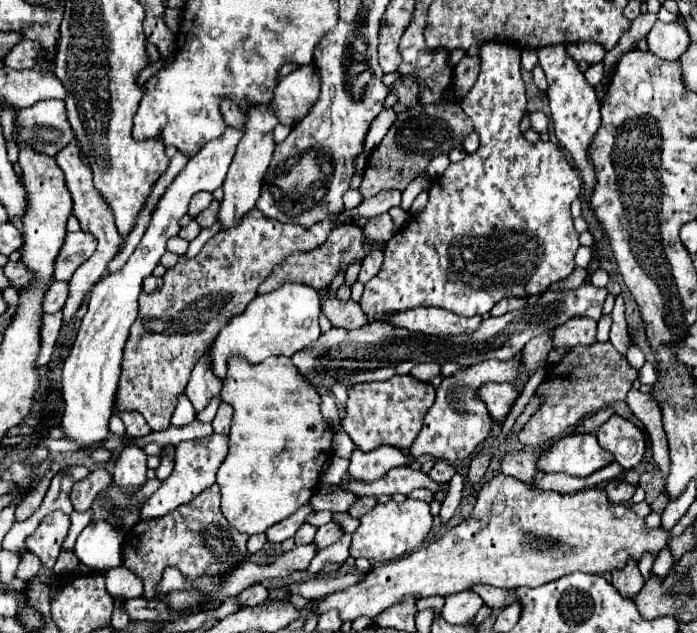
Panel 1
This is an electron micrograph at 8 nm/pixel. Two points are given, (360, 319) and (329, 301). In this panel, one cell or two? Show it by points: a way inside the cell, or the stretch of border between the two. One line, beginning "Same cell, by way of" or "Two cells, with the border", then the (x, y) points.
Same cell, by way of (343, 311)

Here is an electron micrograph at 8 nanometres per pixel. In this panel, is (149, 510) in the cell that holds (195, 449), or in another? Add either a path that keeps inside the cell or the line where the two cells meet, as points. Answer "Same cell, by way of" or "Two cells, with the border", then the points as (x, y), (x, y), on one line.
Same cell, by way of (183, 467), (163, 509)

